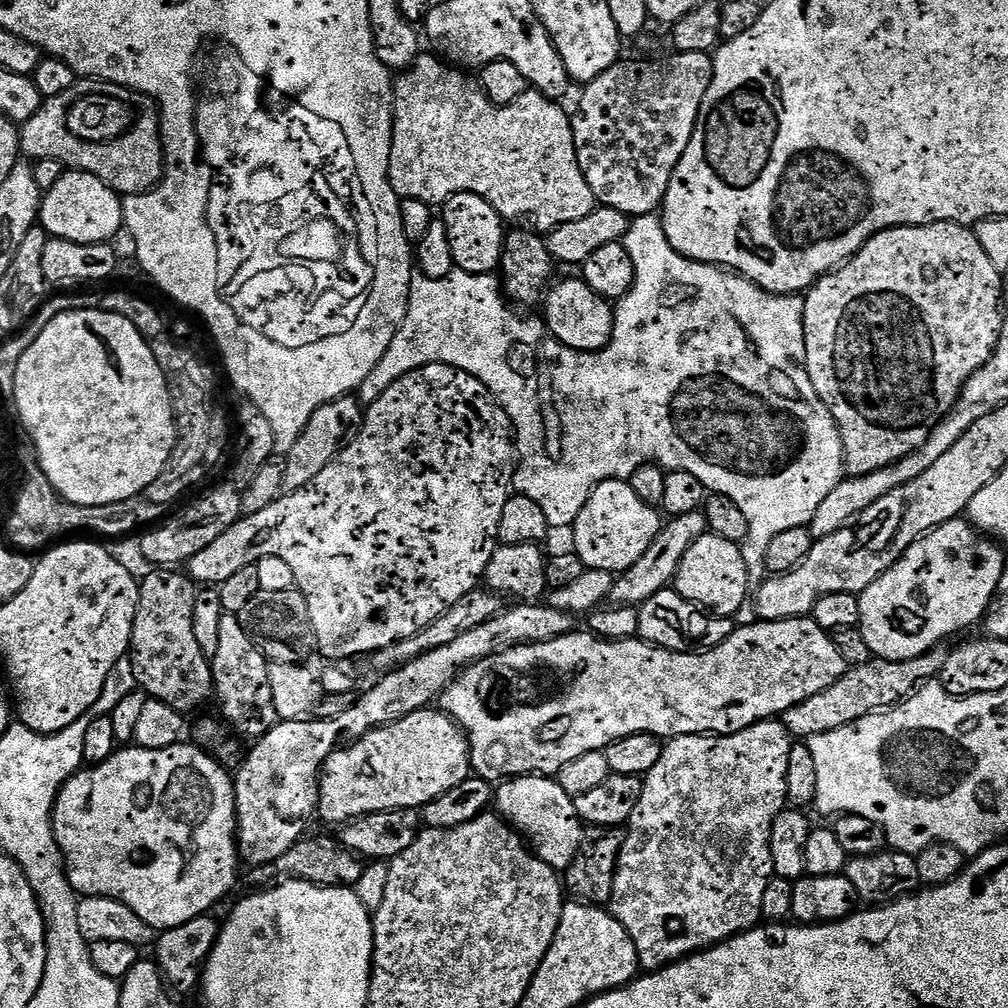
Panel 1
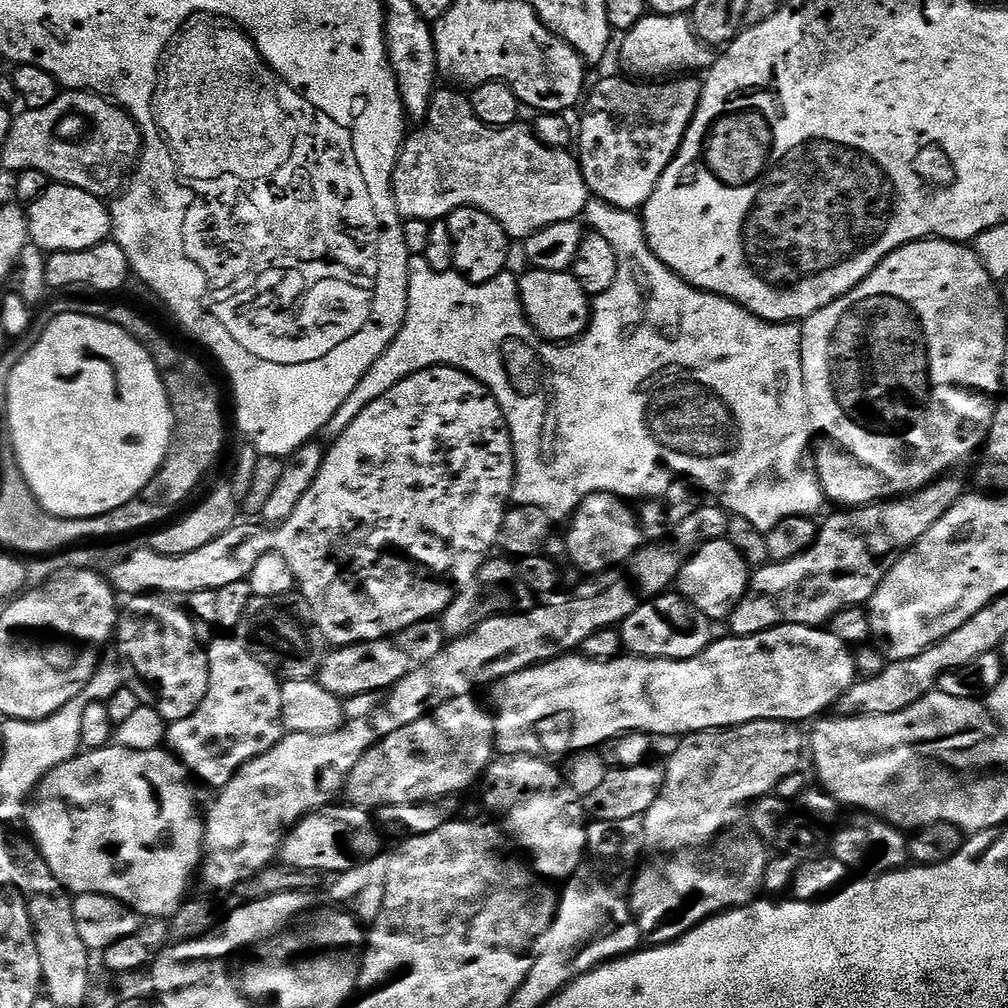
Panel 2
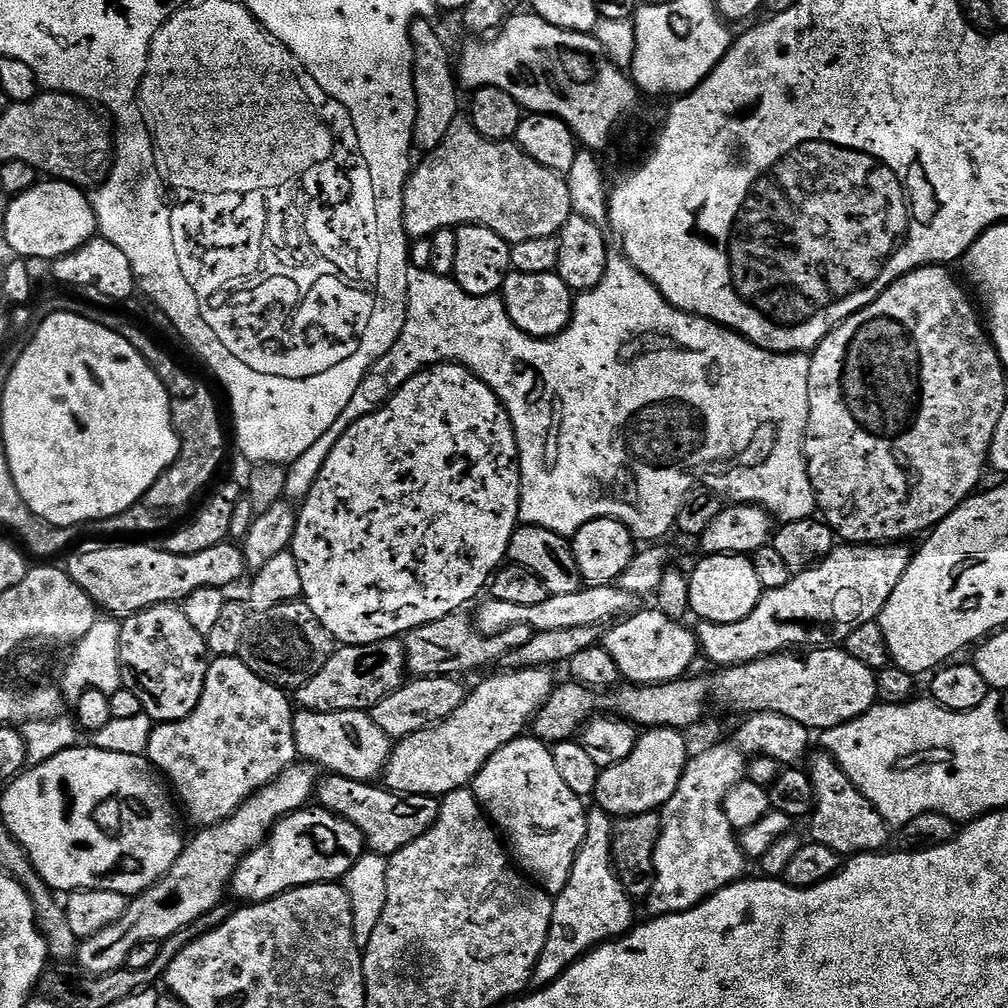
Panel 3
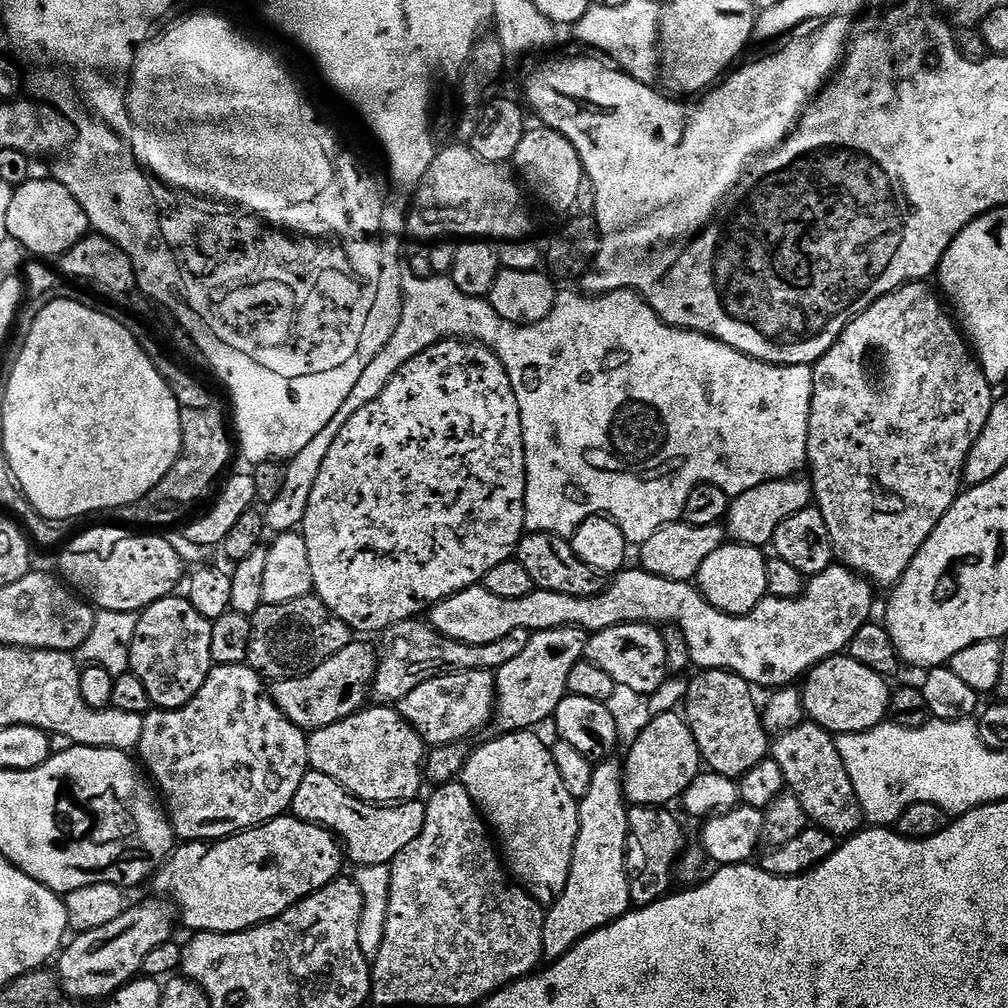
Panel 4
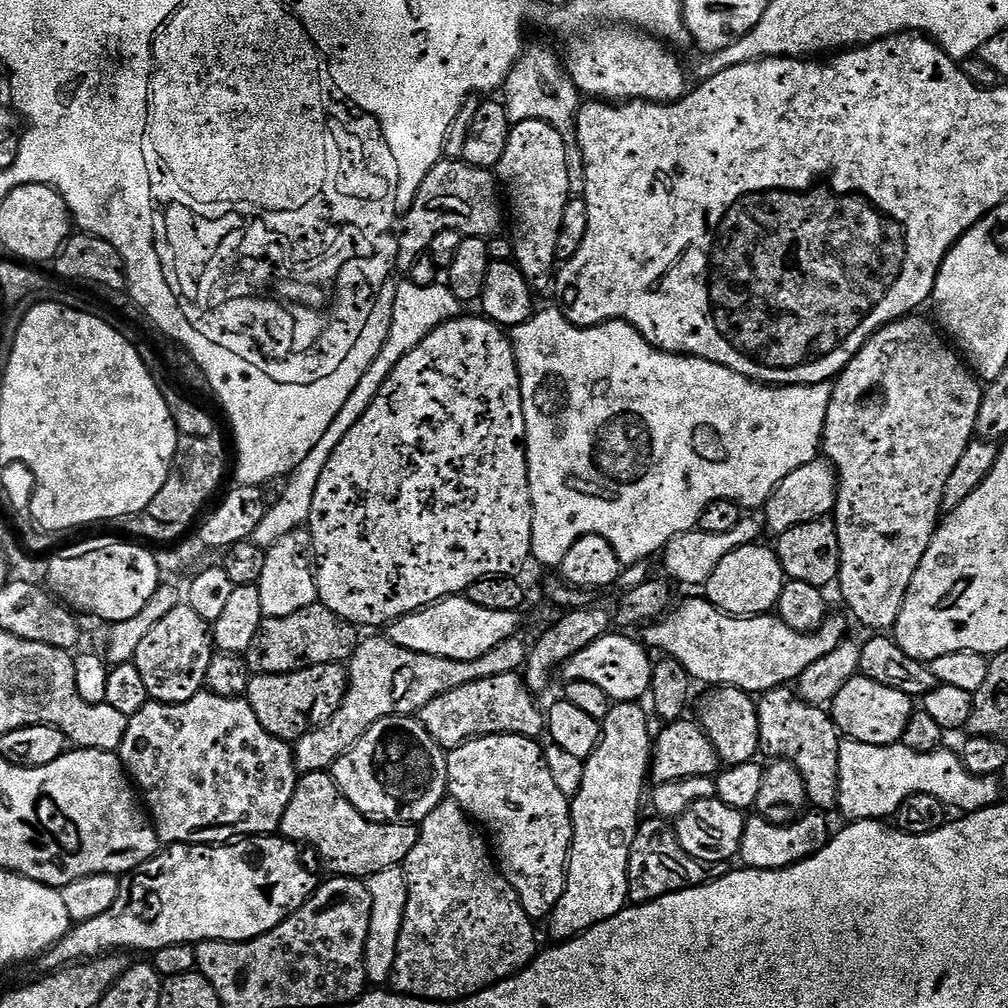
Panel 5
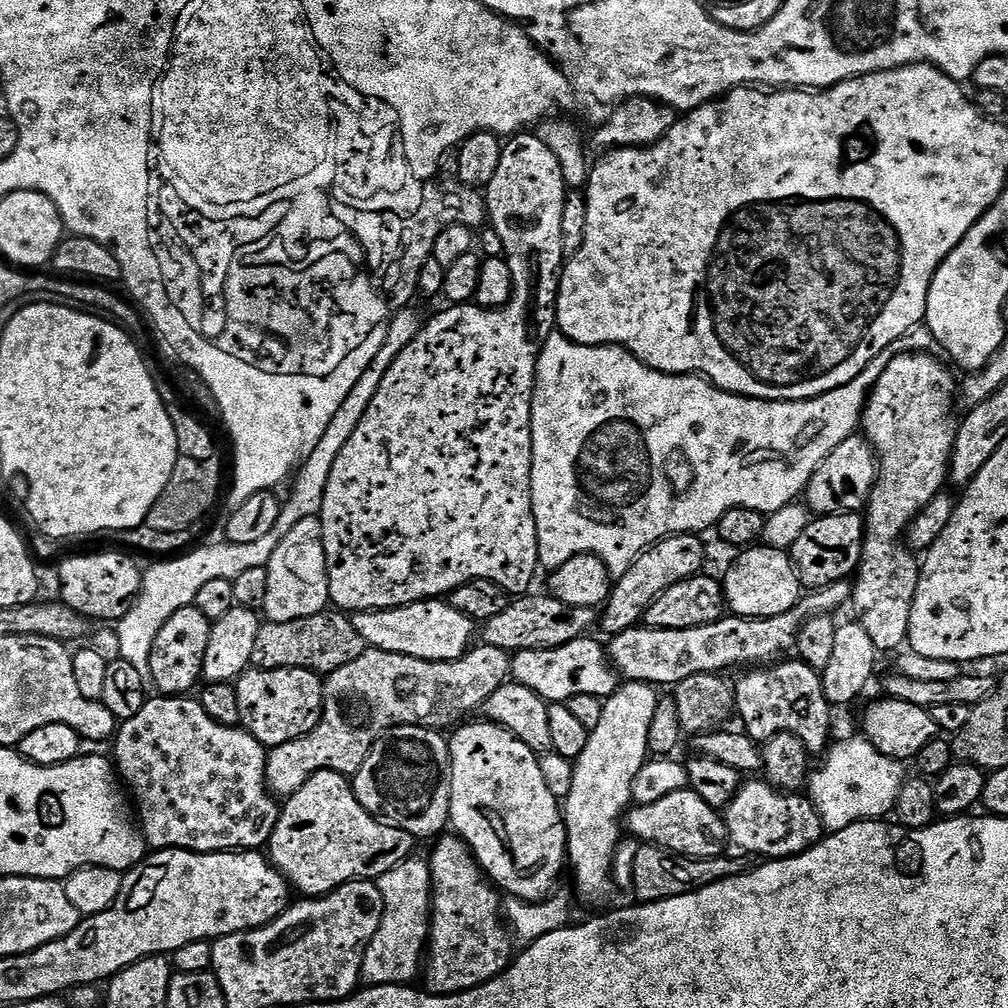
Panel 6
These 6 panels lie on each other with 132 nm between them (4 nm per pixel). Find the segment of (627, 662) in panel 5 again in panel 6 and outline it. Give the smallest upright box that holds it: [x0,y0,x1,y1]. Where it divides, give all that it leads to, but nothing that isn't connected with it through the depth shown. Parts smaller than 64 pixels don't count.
[511,639,622,706]

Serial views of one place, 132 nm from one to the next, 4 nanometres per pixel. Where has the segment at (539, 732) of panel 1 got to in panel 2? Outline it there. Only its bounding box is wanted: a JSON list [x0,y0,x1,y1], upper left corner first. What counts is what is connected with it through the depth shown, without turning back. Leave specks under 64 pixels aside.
[490,624,858,758]

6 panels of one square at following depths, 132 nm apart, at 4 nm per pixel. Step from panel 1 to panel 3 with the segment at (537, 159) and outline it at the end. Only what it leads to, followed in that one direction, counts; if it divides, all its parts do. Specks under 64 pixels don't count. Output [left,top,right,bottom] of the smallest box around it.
[404,118,574,246]

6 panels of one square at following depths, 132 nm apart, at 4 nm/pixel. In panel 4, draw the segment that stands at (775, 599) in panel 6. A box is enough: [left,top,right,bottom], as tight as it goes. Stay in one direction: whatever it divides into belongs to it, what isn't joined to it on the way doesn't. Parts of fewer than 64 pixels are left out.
[698,542,768,616]

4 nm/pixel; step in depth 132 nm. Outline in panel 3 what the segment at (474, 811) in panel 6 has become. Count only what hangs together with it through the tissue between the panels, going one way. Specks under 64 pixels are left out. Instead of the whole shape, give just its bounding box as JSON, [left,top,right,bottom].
[470,735,588,896]

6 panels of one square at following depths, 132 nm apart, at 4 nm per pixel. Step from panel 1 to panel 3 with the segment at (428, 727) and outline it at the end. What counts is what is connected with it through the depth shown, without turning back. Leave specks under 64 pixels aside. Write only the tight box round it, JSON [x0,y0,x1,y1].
[382,667,554,798]

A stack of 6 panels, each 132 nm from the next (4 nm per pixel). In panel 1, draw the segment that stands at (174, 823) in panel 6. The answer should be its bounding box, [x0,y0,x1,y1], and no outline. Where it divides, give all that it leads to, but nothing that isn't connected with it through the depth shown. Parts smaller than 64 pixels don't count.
[210,614,278,738]

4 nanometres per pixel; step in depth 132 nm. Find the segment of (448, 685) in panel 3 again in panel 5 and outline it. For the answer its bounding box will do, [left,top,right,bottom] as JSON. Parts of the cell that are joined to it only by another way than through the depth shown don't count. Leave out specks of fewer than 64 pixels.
[418,672,546,750]

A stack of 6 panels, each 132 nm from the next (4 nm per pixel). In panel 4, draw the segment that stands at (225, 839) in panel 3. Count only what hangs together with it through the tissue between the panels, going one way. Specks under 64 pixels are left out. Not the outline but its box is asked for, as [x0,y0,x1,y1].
[58,902,173,1002]

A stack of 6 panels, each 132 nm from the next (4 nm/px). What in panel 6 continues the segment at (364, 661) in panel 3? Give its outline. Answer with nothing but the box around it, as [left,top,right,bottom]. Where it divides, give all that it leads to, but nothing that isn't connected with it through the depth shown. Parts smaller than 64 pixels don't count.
[234,666,324,749]

